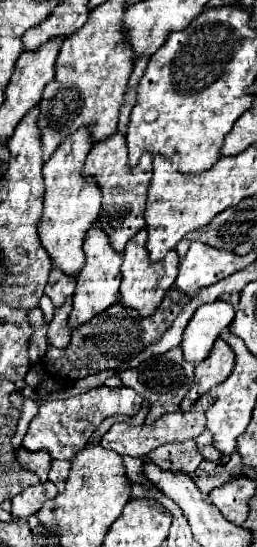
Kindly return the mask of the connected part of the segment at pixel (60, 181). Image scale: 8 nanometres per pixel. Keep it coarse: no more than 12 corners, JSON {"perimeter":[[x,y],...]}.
{"perimeter":[[90,127],[68,135],[44,163],[40,241],[76,275],[82,241],[100,213],[84,179]]}

